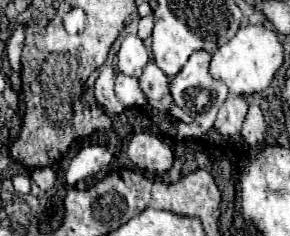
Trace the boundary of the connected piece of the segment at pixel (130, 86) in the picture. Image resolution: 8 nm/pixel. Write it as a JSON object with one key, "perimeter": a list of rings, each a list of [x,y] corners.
{"perimeter":[[[122,73],[116,75],[116,97],[124,107],[142,107],[146,105],[146,97],[138,87],[138,79],[136,77],[126,77]]]}

